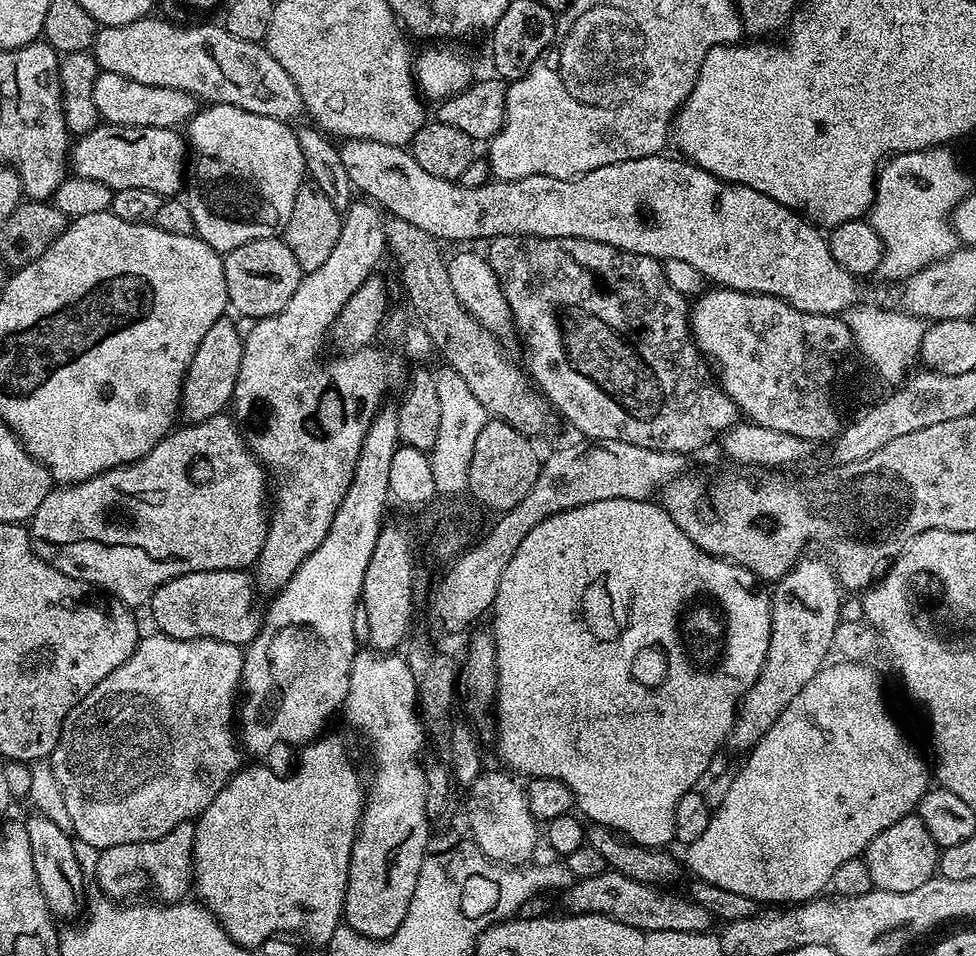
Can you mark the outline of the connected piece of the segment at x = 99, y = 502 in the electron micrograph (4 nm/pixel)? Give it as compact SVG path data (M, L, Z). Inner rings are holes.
M221 414L214 418L206 418L197 424L185 423L184 428L177 427L168 433L164 439L150 450L141 460L135 460L133 464L123 464L120 468L111 468L102 474L98 474L89 480L83 480L77 484L65 484L53 487L51 492L42 498L42 506L34 510L30 521L30 539L32 548L41 556L47 564L54 566L62 574L66 574L71 580L88 584L97 584L108 592L113 592L124 606L140 604L151 601L154 590L162 586L175 576L190 574L191 572L205 572L206 570L248 570L253 567L266 542L268 522L270 519L270 480L267 480L266 469L251 452L245 437L240 436L237 421L231 415Z

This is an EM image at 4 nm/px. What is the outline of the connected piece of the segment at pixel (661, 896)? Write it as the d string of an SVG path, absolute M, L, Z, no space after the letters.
M605 870L594 878L582 878L568 885L563 889L564 904L569 913L581 916L582 914L594 914L595 916L605 916L614 922L622 922L622 926L634 926L634 930L643 932L708 932L711 924L714 924L714 917L710 910L702 910L687 895L675 896L672 892L663 892L663 887L653 884L643 884L642 881L635 881L626 874Z

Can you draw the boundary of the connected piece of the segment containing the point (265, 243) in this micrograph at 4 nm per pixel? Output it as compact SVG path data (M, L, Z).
M271 236L254 242L246 242L224 256L224 277L231 311L241 312L255 322L278 314L294 298L302 273L290 246L283 238Z

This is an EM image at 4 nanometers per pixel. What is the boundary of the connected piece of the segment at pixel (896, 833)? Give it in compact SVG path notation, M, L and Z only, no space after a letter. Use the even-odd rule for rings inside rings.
M916 814L898 818L894 826L886 826L886 830L882 830L882 834L873 838L864 849L862 858L866 862L866 870L870 872L873 889L881 892L918 890L922 882L931 880L938 872L936 843Z

